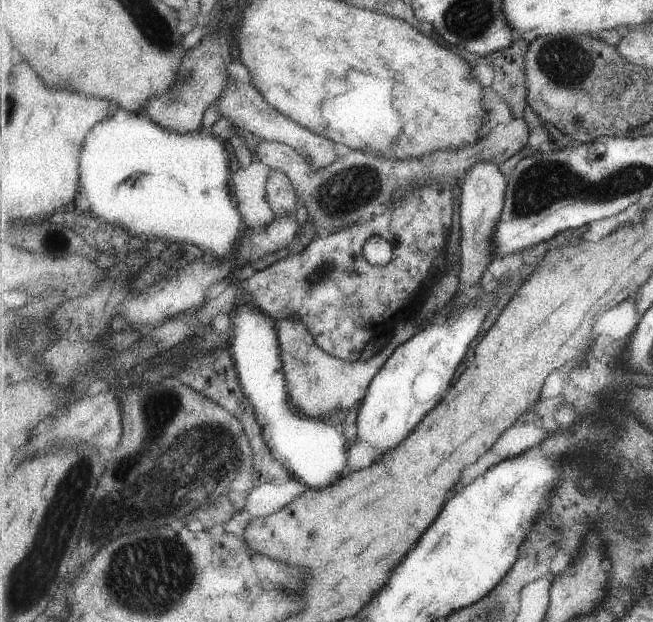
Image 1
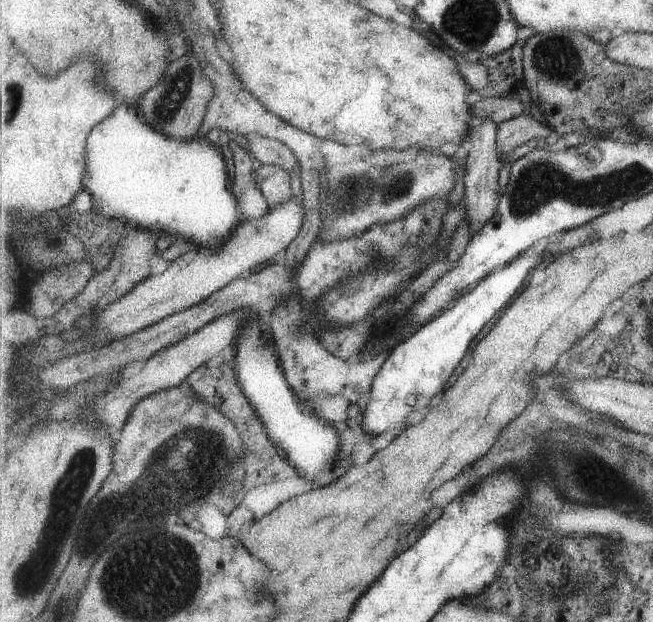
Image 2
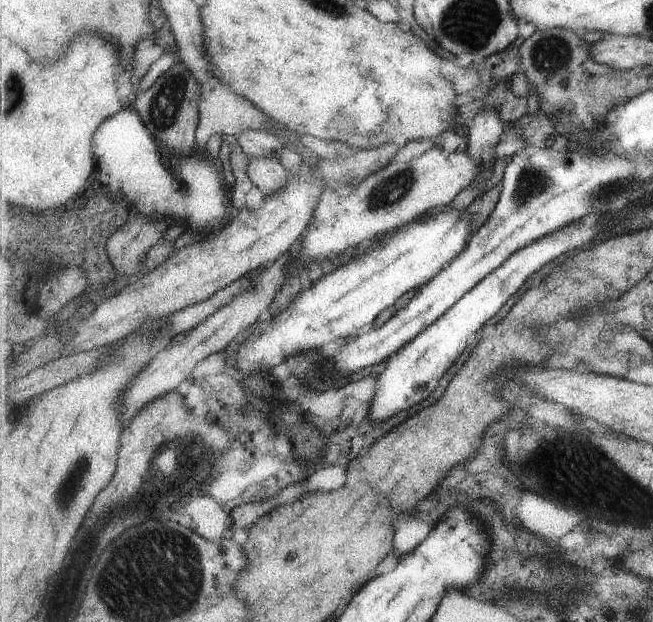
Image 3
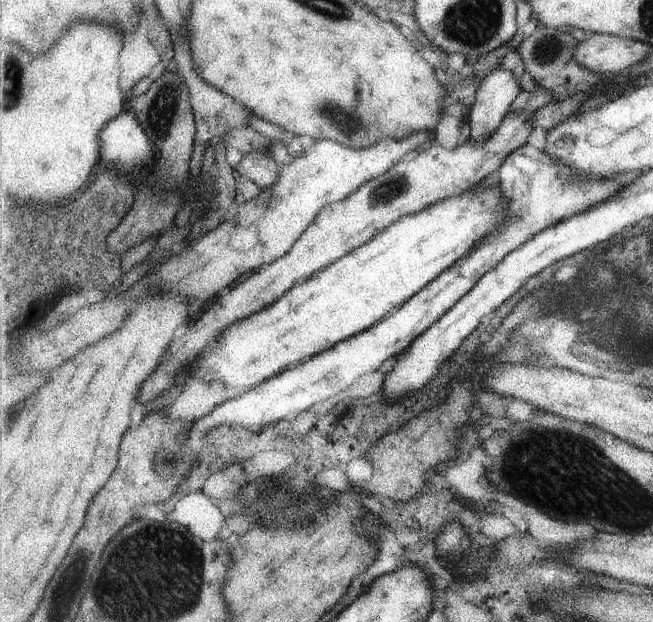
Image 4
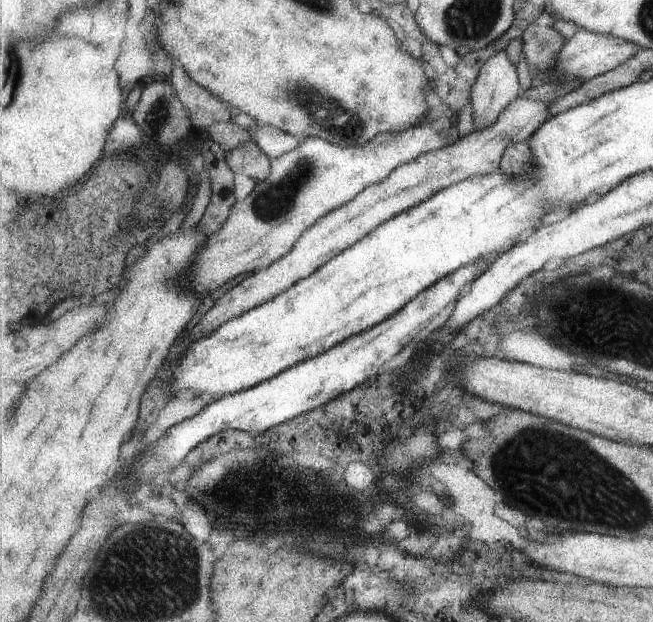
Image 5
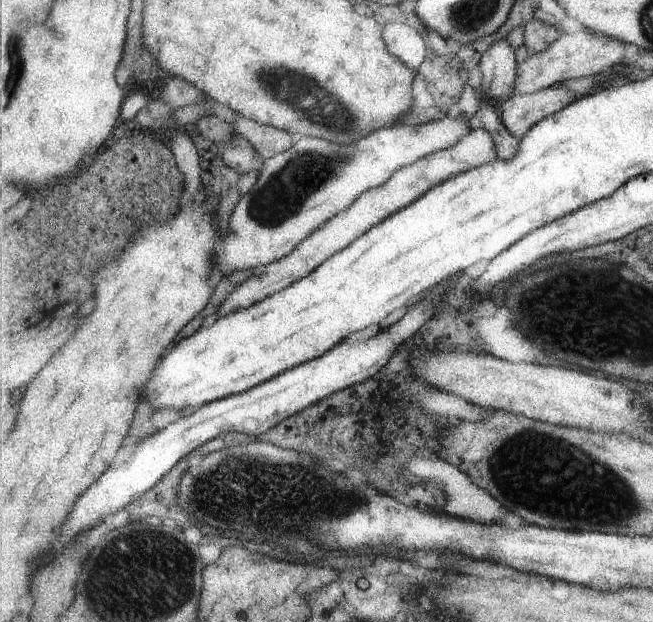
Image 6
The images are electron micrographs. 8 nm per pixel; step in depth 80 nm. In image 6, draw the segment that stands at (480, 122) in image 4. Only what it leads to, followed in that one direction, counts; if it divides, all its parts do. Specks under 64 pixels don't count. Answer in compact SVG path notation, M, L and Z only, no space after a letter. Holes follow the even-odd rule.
M507 38L495 41L479 61L482 71L481 85L475 91L477 98L486 97L492 106L503 106L511 98L517 80L518 66L515 50Z

